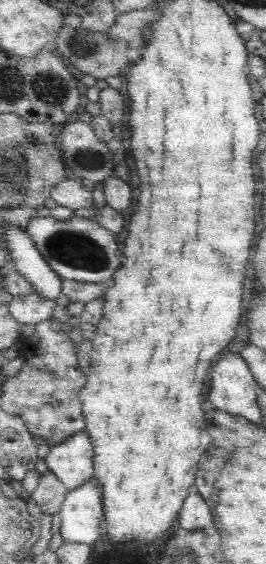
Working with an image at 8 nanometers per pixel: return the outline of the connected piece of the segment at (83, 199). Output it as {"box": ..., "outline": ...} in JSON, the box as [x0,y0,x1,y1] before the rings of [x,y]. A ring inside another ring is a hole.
{"box":[50,176,94,211],"outline":[[[71,176],[58,182],[51,190],[50,197],[56,205],[70,208],[72,211],[80,208],[94,209],[92,192]]]}

